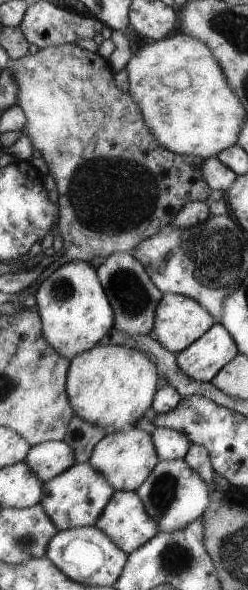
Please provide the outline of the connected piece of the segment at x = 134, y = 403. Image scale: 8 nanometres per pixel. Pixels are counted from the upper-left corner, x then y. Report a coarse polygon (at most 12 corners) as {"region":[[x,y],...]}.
{"region":[[96,345],[73,356],[74,416],[107,434],[152,406],[143,351]]}

